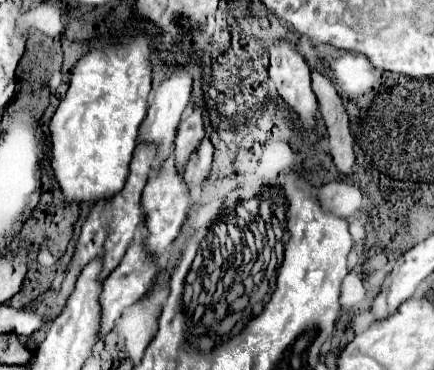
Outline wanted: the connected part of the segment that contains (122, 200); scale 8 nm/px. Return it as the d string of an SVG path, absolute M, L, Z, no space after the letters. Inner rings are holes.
M138 143L136 145L136 151L134 151L134 157L132 157L132 163L130 163L130 175L126 179L126 185L120 193L116 193L110 201L98 201L94 205L94 209L90 211L86 223L82 225L82 233L76 241L76 253L72 257L72 263L70 263L70 269L62 281L62 289L60 289L60 295L56 299L56 305L50 307L46 311L46 317L48 317L48 323L60 315L60 311L64 309L64 303L66 299L70 297L72 289L74 289L74 283L82 271L84 265L88 265L92 259L96 257L102 257L102 273L100 273L100 281L120 263L122 255L126 253L126 247L130 245L130 241L134 239L134 233L138 229L138 223L142 221L142 209L140 209L140 195L142 195L142 189L146 185L146 179L148 179L148 173L150 173L150 165L154 161L154 155L156 155L156 149L152 145L142 145Z

